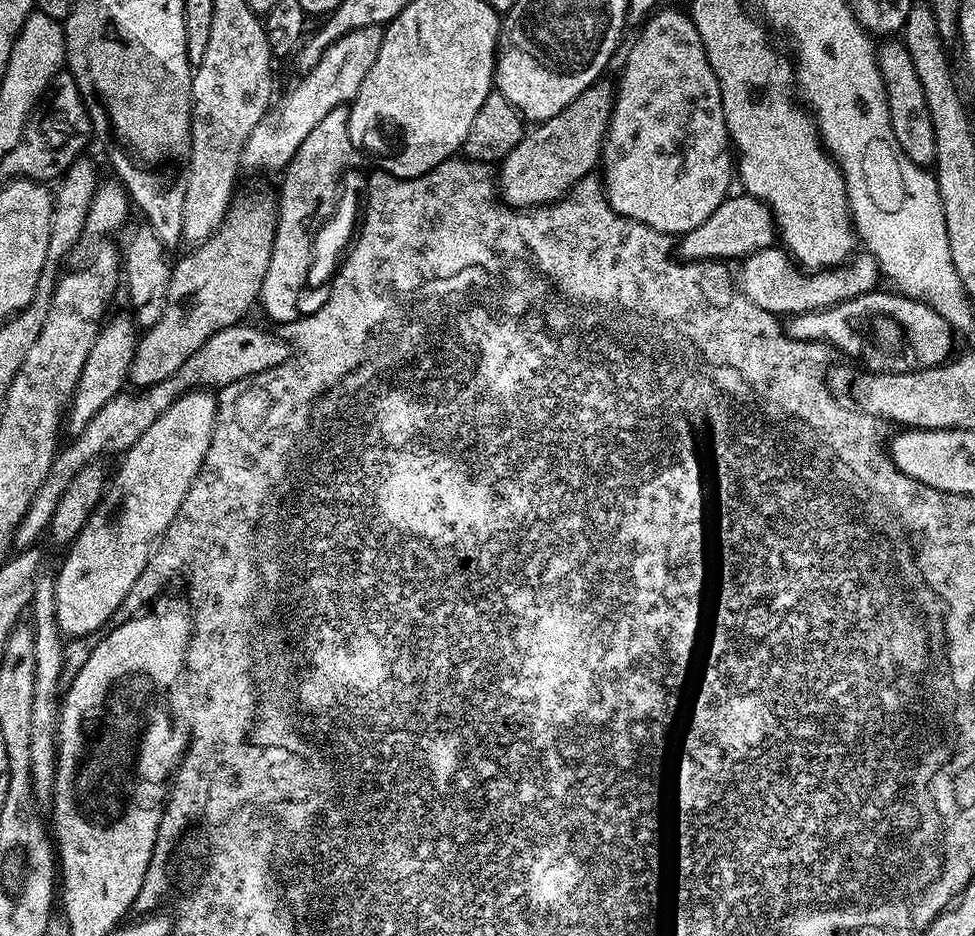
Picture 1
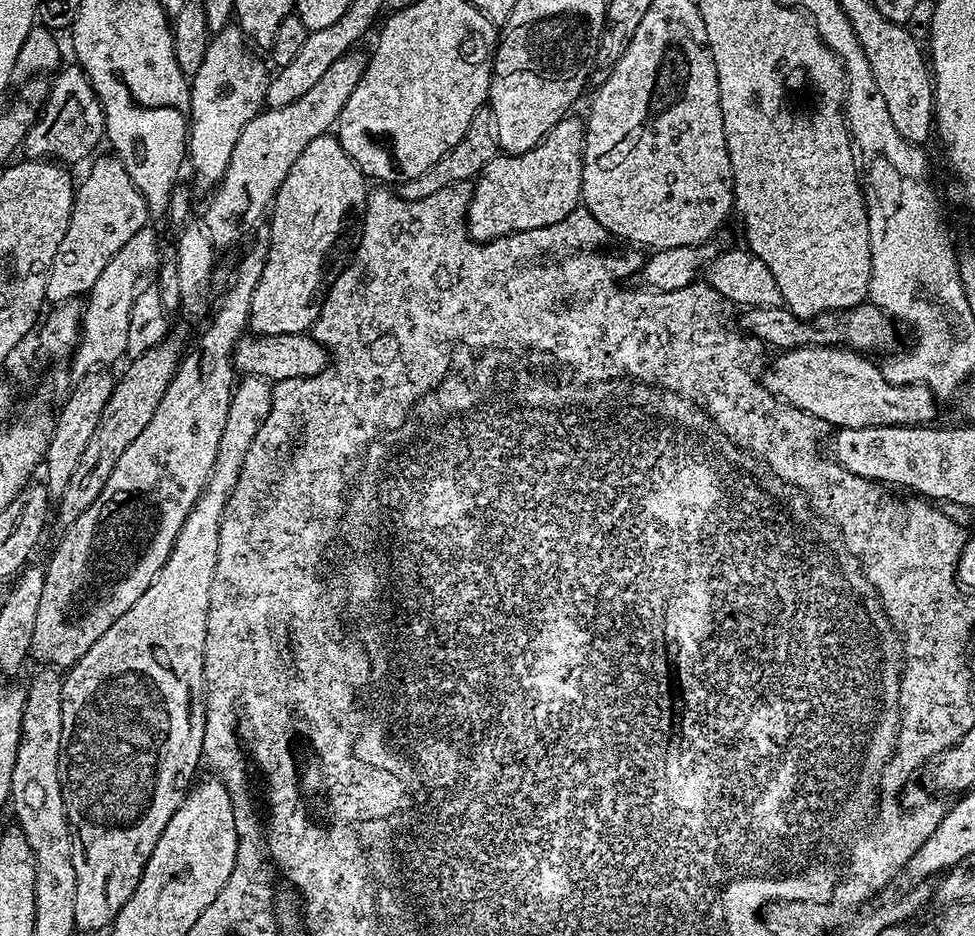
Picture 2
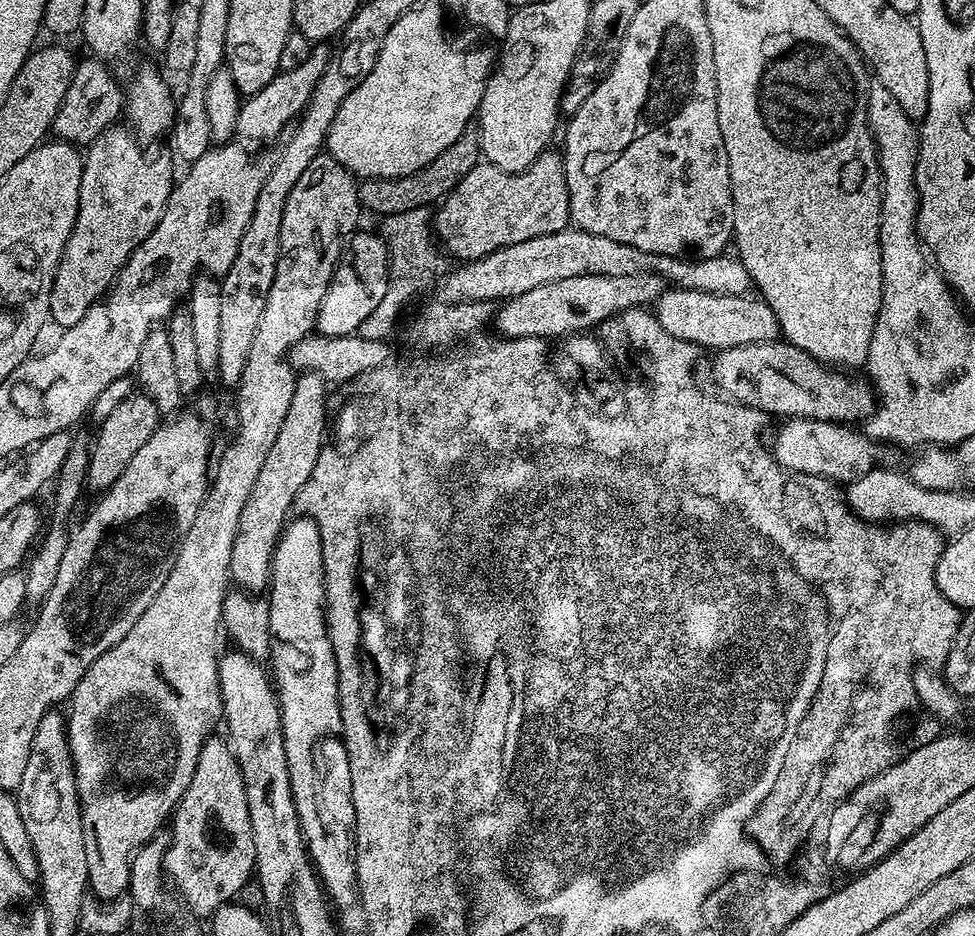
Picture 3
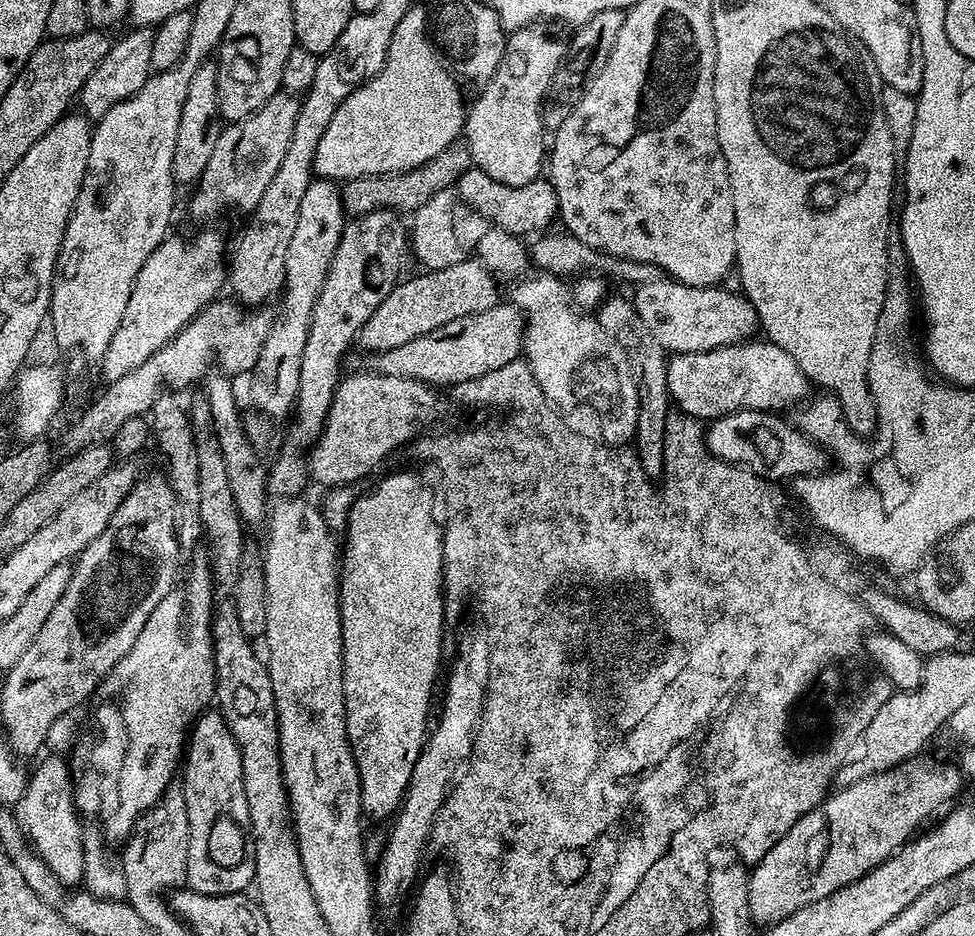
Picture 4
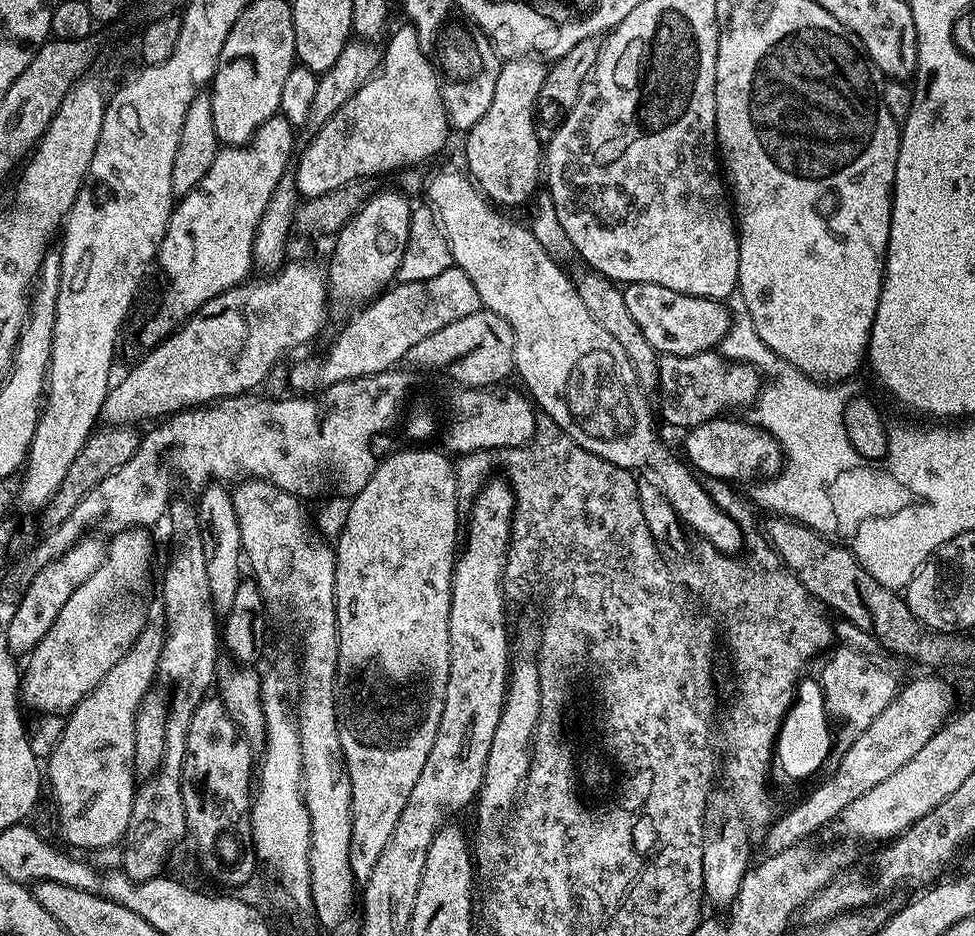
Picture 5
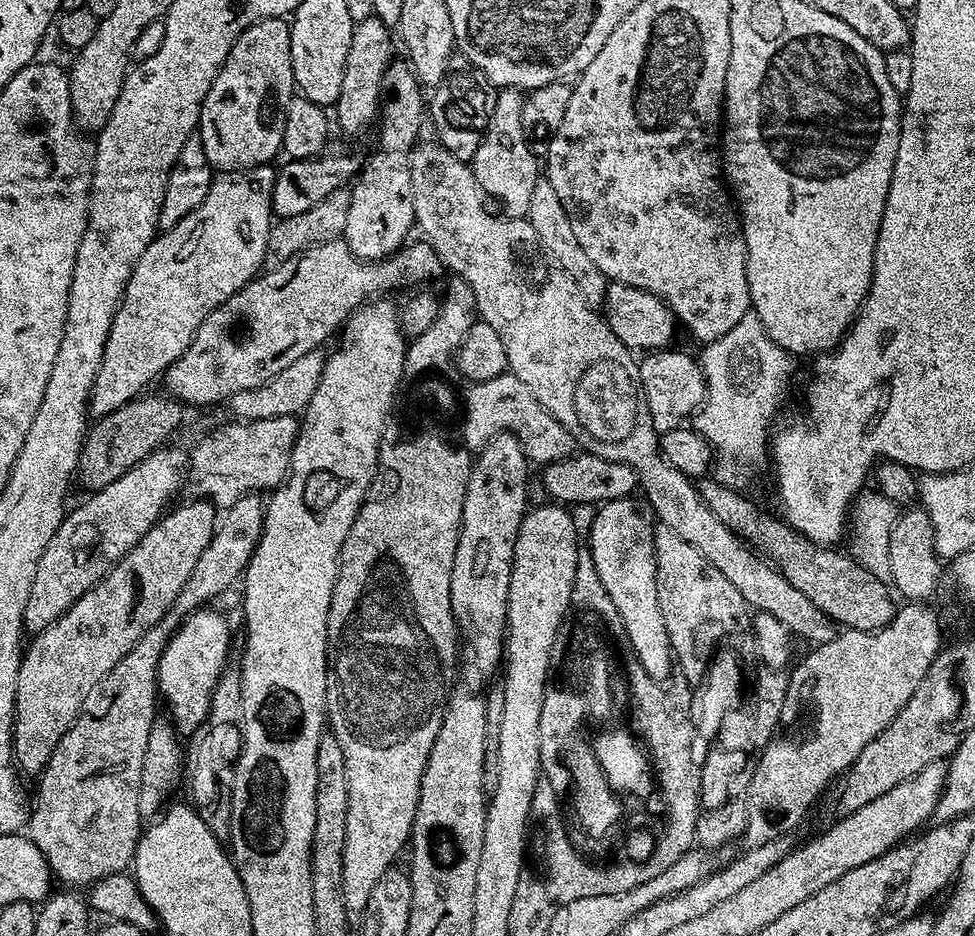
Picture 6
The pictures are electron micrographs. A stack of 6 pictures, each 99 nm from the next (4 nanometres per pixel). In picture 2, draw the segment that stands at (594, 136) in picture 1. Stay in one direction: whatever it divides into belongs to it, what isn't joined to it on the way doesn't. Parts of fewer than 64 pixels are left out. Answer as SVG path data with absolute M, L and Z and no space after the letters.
M569 114L521 156L497 154L493 160L486 162L486 166L472 184L472 197L466 217L468 235L473 240L487 242L498 236L508 236L511 232L538 230L542 226L554 226L562 222L562 218L566 218L575 208L581 207L584 126L585 121L581 117L579 120L576 114Z

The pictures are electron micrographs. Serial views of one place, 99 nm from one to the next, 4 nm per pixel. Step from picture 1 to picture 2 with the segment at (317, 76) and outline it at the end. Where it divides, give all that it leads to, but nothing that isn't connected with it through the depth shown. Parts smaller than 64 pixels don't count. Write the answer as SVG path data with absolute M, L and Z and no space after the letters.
M360 50L347 52L345 56L334 62L334 66L330 66L330 70L326 70L326 74L322 74L322 78L318 78L318 83L309 92L302 94L302 98L294 98L290 106L265 107L250 122L246 122L246 130L242 130L242 138L238 138L234 154L230 154L230 166L226 166L226 174L211 193L212 205L208 208L206 227L213 244L217 246L236 244L248 231L249 235L263 221L260 220L263 216L265 219L271 202L276 197L278 186L282 186L282 178L290 174L290 166L298 162L298 154L302 154L302 150L306 150L306 146L310 146L314 138L325 135L339 121L342 106L346 106L346 98L354 94L354 86L358 86L367 65L368 56L365 53L360 53Z

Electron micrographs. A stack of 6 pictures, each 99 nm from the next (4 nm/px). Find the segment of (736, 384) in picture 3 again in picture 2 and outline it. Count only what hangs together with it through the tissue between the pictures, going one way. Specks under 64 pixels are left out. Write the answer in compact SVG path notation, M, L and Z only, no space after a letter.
M789 348L762 375L762 383L792 408L817 416L833 429L870 426L928 426L936 416L937 397L919 382L891 384L880 373L880 364L871 364L867 355L851 348Z

